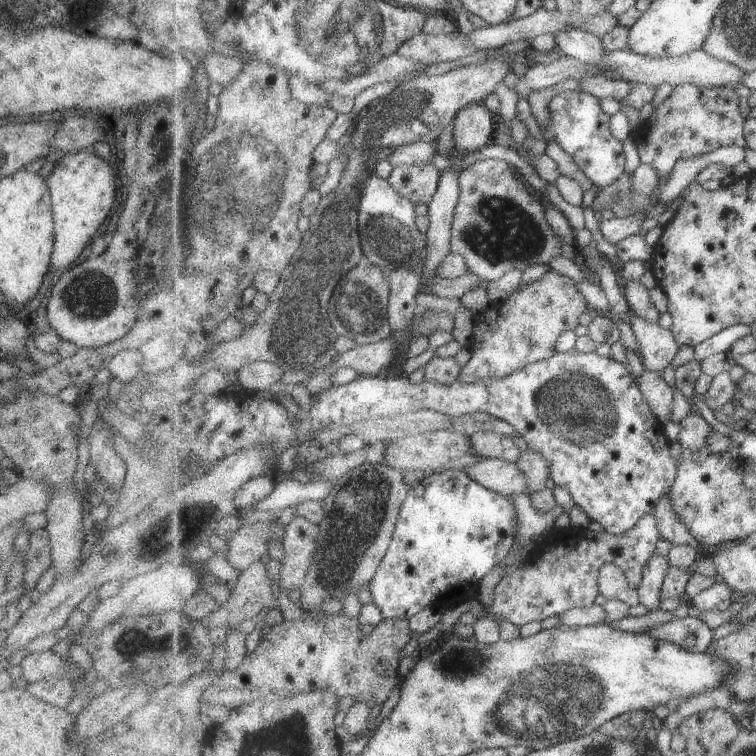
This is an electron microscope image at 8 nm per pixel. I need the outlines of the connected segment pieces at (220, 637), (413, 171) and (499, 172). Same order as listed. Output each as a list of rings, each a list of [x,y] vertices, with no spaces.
[[[261,561],[253,563],[248,569],[241,572],[238,581],[231,586],[231,595],[229,599],[221,604],[220,607],[211,614],[207,624],[209,627],[209,634],[212,638],[212,644],[223,644],[225,646],[225,636],[233,631],[233,627],[245,620],[255,620],[255,616],[268,608],[270,612],[278,613],[277,600],[273,596],[273,586],[271,586],[271,580],[269,580],[269,574],[267,574],[267,568]]]
[[[432,163],[424,165],[403,165],[392,169],[388,179],[393,188],[414,204],[425,204],[429,207],[438,191],[442,172]]]
[[[501,159],[475,161],[463,170],[460,184],[462,193],[455,211],[450,250],[466,258],[471,273],[475,273],[485,282],[499,280],[505,272],[517,269],[529,273],[529,266],[547,264],[554,256],[562,256],[562,241],[547,220],[549,205],[544,197],[530,189],[510,164]]]

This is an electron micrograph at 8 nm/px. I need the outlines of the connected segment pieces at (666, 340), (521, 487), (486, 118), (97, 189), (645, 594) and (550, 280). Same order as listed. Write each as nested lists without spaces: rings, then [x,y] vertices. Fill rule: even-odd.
[[[629,306],[632,312],[631,324],[640,342],[641,360],[645,369],[663,372],[679,352],[679,343],[671,328],[661,328],[659,324],[646,321]]]
[[[482,458],[470,469],[465,469],[471,478],[488,489],[506,497],[527,493],[528,478],[518,463],[503,459]]]
[[[484,102],[462,108],[453,122],[455,147],[467,154],[493,143],[497,119]]]
[[[81,149],[65,153],[54,163],[44,181],[52,204],[54,228],[50,264],[56,269],[65,269],[74,264],[81,250],[94,239],[93,234],[97,232],[101,222],[107,218],[115,198],[115,180],[111,168],[100,157],[92,151]]]
[[[658,550],[652,554],[645,565],[638,591],[641,604],[647,605],[652,612],[661,606],[662,586],[670,567],[668,555],[659,554]]]
[[[549,268],[536,281],[521,285],[504,302],[495,302],[477,318],[472,357],[462,368],[458,380],[474,383],[481,379],[500,379],[537,361],[547,360],[558,350],[555,344],[561,334],[579,326],[579,316],[587,310],[587,300],[576,287],[576,281]]]

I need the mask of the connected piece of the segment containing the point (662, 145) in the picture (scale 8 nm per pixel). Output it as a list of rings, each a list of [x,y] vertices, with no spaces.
[[[689,83],[675,87],[671,96],[654,110],[636,133],[633,141],[641,162],[658,170],[661,188],[679,160],[692,159],[731,145],[745,147],[745,120],[739,108],[739,96],[731,87],[704,89]]]

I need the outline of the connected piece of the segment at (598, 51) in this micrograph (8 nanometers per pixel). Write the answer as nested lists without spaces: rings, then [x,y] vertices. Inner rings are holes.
[[[583,29],[559,31],[555,36],[557,48],[569,55],[593,66],[598,65],[606,55],[601,37]]]

